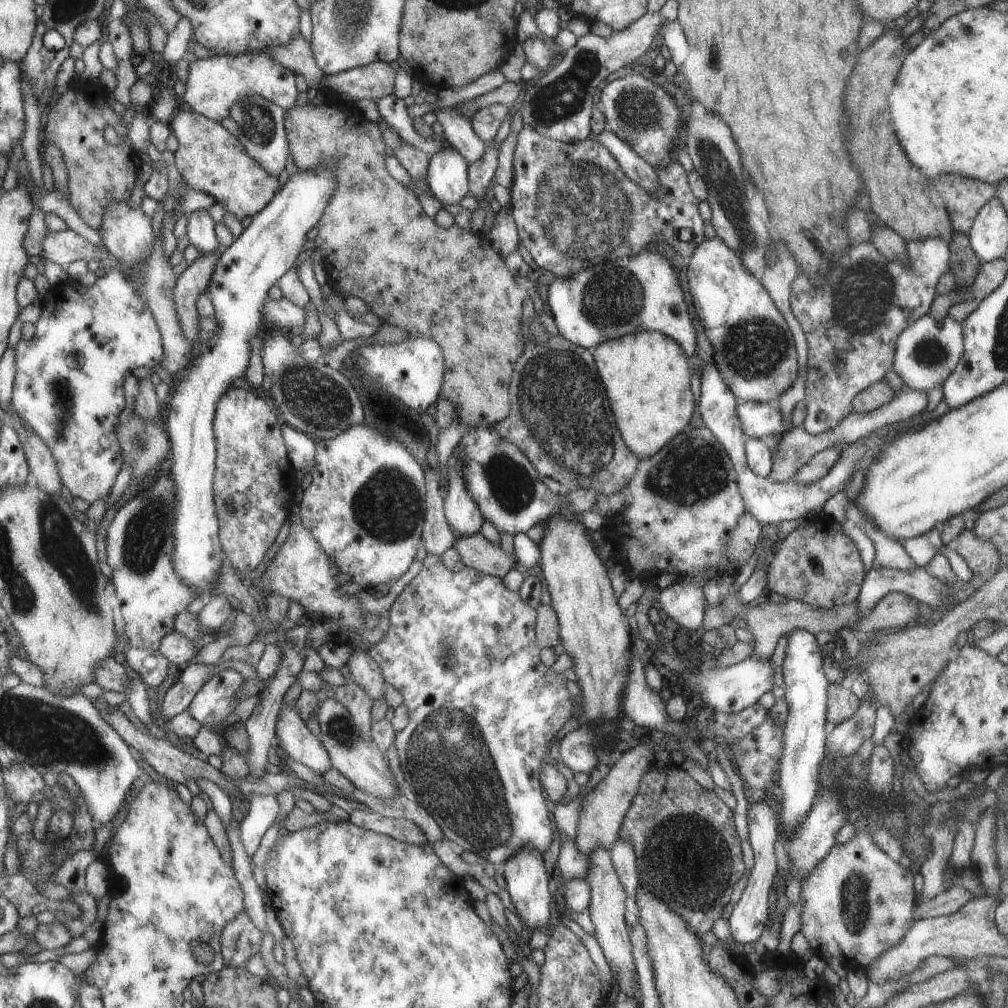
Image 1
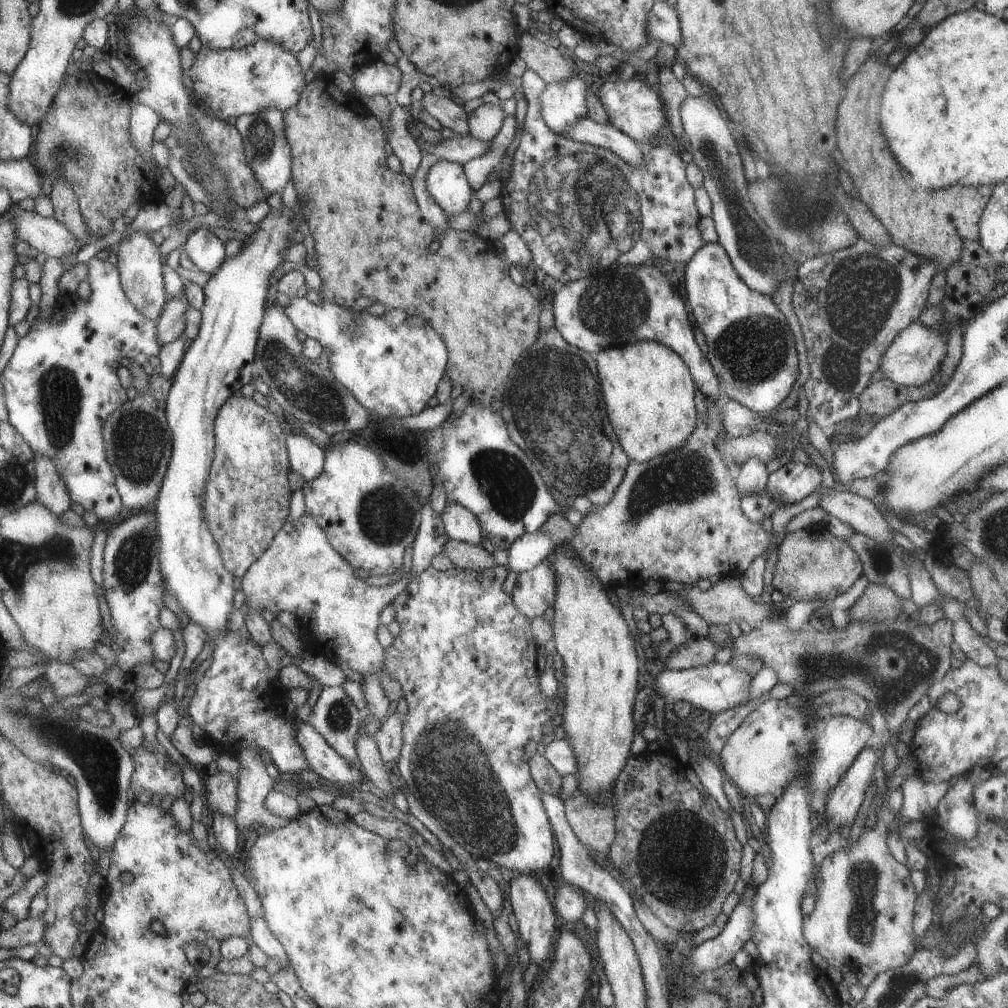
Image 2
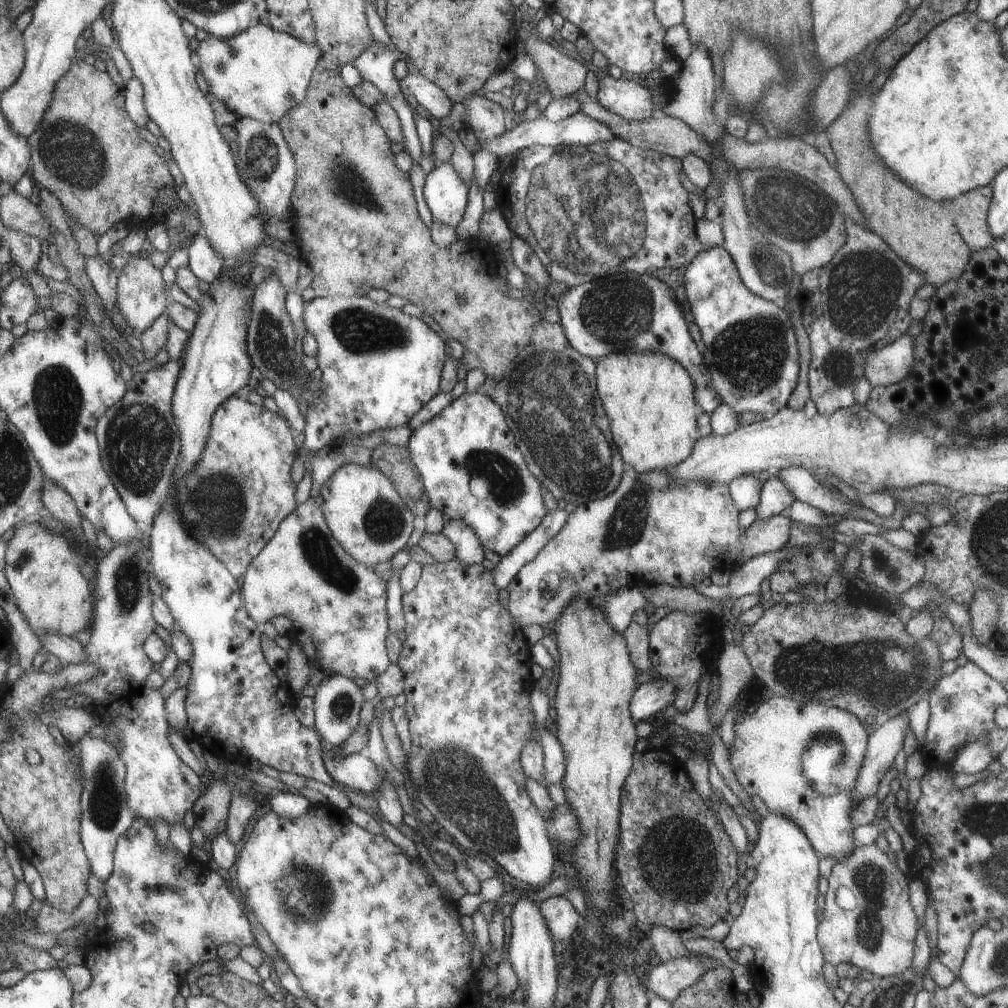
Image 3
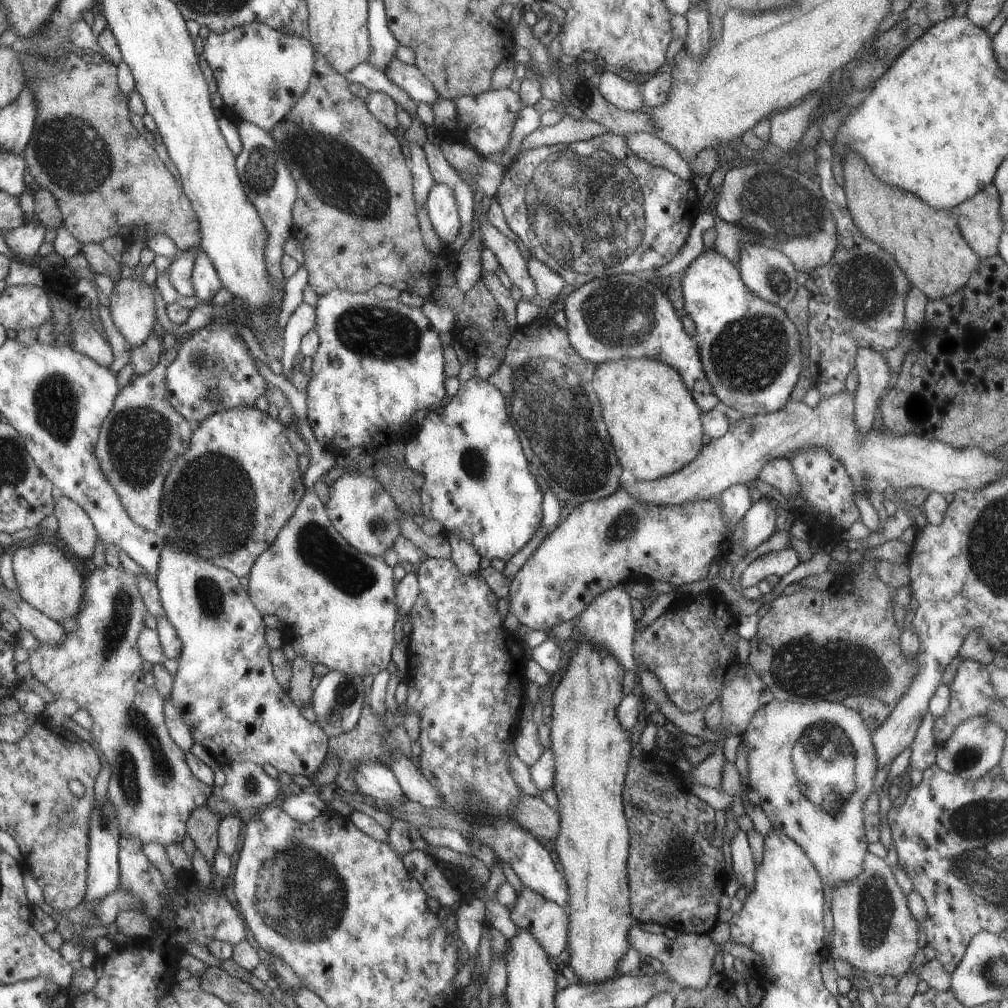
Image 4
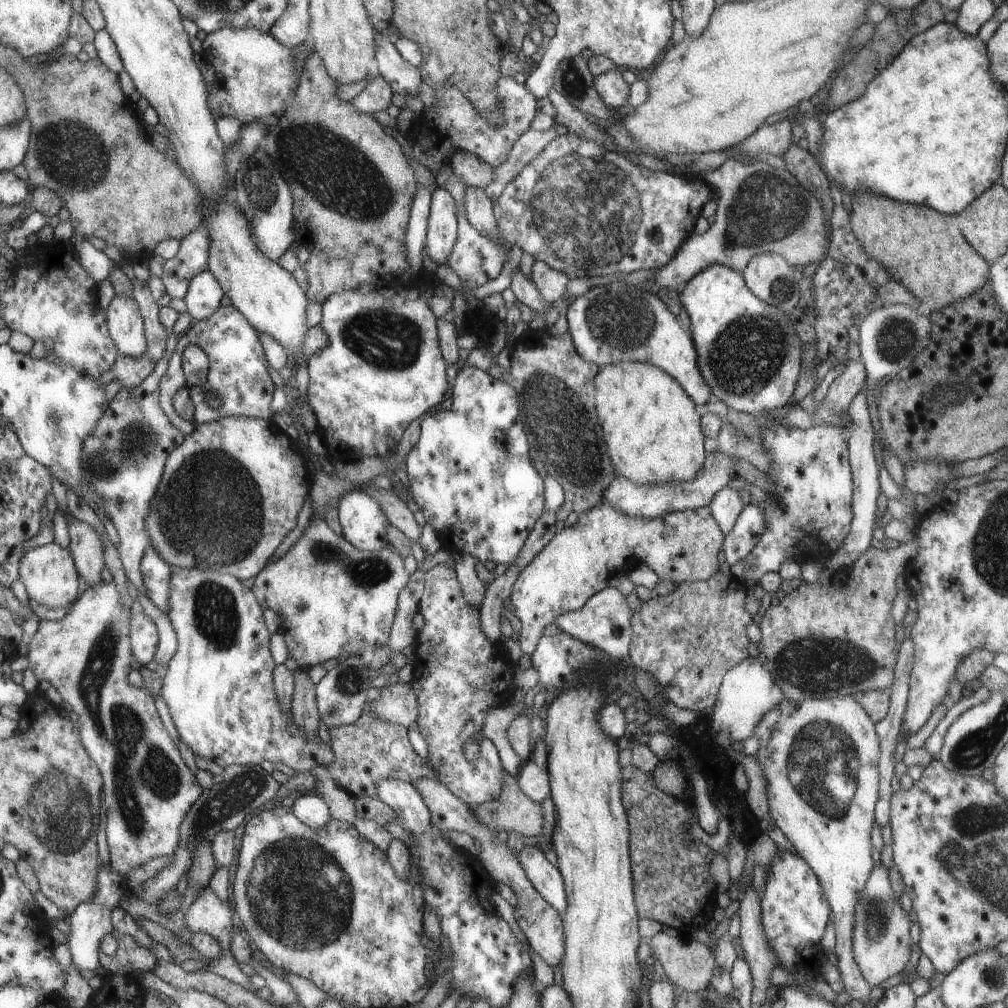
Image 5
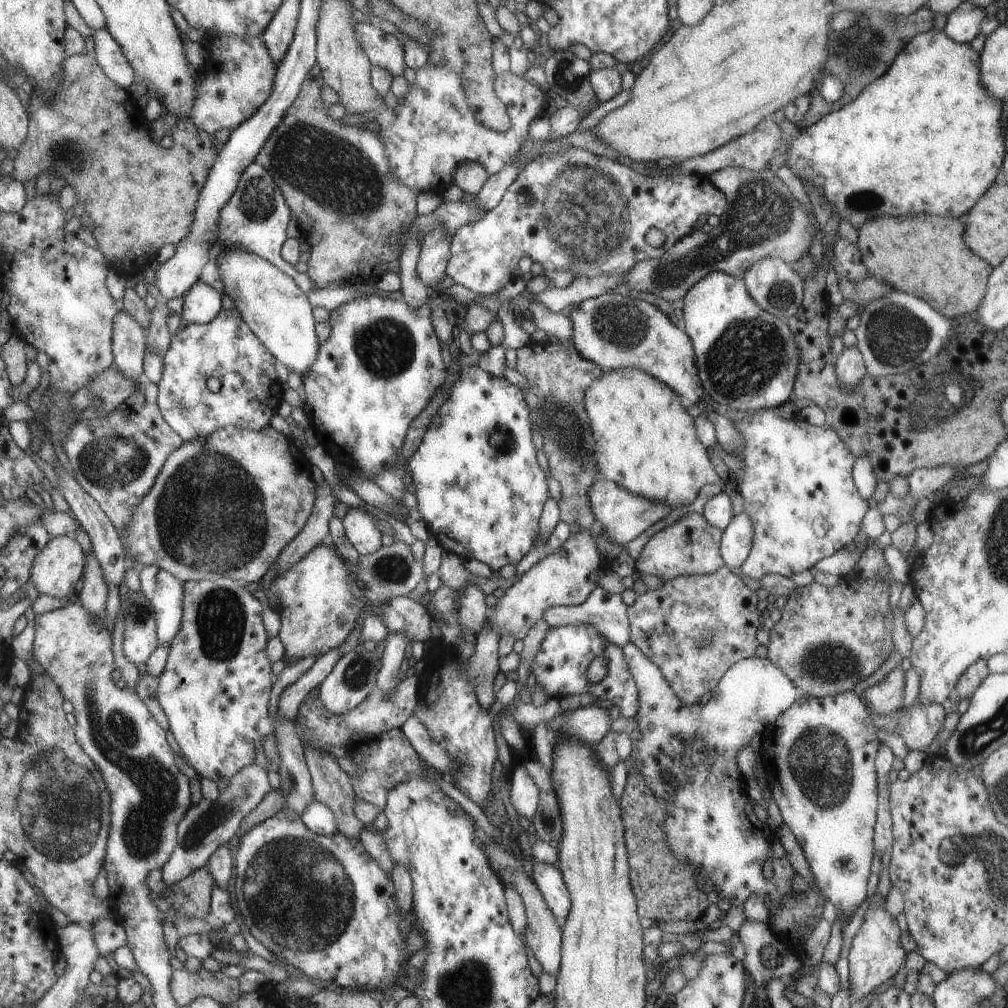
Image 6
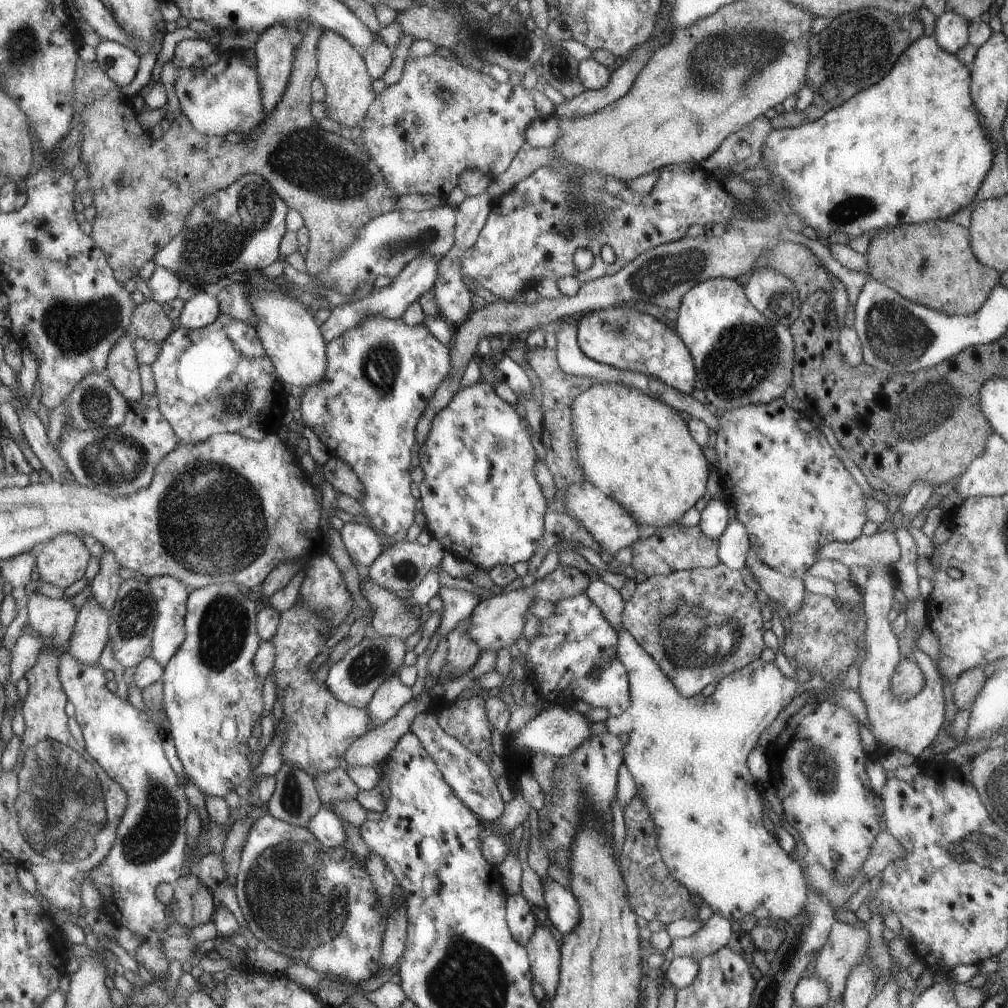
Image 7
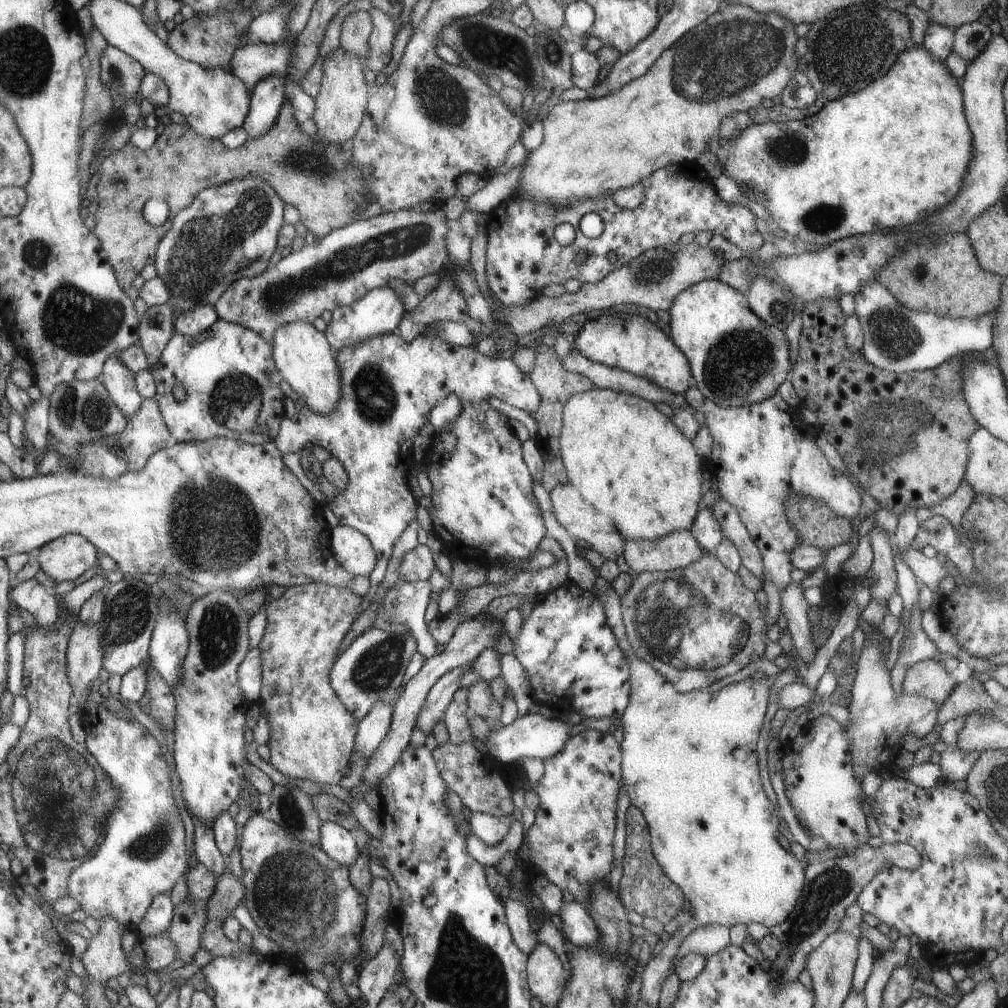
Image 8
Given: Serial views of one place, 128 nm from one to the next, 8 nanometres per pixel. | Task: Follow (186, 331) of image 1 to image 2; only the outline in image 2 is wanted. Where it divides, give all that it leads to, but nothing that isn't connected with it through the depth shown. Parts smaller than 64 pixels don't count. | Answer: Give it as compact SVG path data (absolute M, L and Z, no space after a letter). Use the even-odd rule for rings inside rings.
M183 291L181 296L177 296L177 298L168 296L164 309L155 322L155 340L157 340L159 346L172 342L175 338L180 338L181 334L184 334L184 313L185 308L188 307Z

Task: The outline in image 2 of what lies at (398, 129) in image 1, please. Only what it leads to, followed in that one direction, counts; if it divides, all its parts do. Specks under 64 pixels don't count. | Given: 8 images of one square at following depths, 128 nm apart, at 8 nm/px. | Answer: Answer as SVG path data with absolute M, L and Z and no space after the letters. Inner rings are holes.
M457 135L451 139L443 140L439 144L427 144L417 138L416 144L419 149L421 148L423 152L436 157L437 160L451 161L462 166L465 162L481 156L487 150L489 141L482 142L470 135Z

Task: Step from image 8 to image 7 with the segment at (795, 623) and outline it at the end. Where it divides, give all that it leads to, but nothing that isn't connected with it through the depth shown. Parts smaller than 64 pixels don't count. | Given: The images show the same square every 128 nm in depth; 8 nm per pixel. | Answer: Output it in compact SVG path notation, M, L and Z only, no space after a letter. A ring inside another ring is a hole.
M749 546L745 556L745 568L751 572L757 587L769 598L770 603L777 602L787 614L795 614L805 598L803 579L782 576L761 562L757 550Z

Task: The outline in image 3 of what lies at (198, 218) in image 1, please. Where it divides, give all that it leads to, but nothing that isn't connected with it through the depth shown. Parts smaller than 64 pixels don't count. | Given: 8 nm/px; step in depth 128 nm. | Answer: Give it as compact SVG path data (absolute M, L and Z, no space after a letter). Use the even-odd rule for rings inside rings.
M196 234L186 250L188 255L187 267L198 281L209 285L213 283L215 278L223 274L223 260L219 260L219 254L213 252L213 248L209 246L209 242L203 236Z

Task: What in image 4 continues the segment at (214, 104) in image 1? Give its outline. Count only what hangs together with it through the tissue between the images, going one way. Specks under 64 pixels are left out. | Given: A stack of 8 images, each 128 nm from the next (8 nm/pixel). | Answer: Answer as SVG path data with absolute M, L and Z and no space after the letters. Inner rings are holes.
M249 23L225 32L209 32L203 44L203 58L212 70L217 92L225 106L241 121L259 126L271 133L273 126L284 119L307 88L307 82L313 71L314 49L307 37L281 32L260 23Z

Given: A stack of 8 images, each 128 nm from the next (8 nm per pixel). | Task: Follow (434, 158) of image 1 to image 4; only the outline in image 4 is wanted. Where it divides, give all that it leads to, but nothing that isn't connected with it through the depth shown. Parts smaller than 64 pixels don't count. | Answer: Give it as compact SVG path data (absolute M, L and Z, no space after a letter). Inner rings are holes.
M433 184L425 202L427 216L445 248L460 233L460 218L455 195L445 184Z

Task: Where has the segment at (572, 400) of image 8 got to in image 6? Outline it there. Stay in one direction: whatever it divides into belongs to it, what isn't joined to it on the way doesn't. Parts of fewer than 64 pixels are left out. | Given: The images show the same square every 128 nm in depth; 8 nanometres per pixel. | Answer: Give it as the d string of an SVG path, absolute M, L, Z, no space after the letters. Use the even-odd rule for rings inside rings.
M635 368L603 372L600 378L585 390L583 408L589 424L593 424L593 430L597 432L595 454L597 458L601 458L601 478L596 476L595 480L613 482L631 492L633 496L663 502L671 510L689 506L703 484L713 483L723 486L723 490L728 490L726 481L721 480L709 464L705 448L695 436L693 420L687 414L687 410L679 404L677 394L649 374Z

